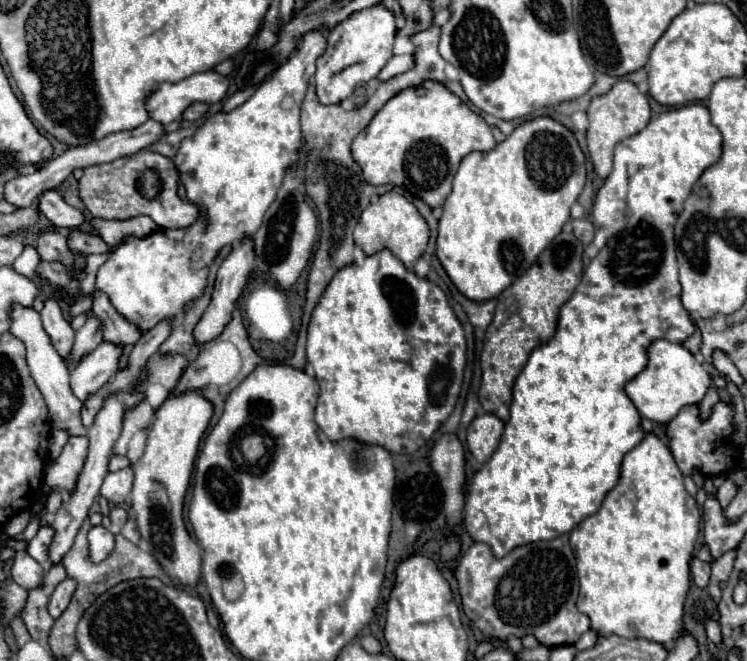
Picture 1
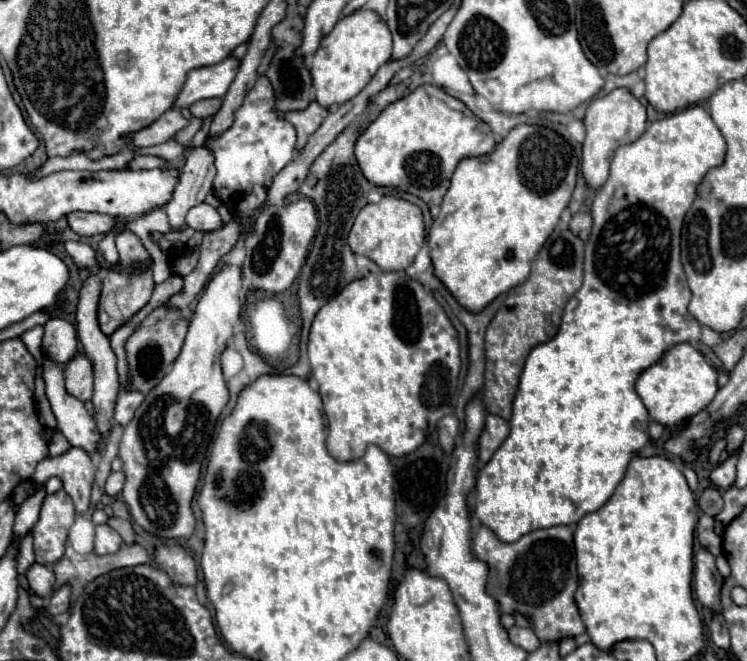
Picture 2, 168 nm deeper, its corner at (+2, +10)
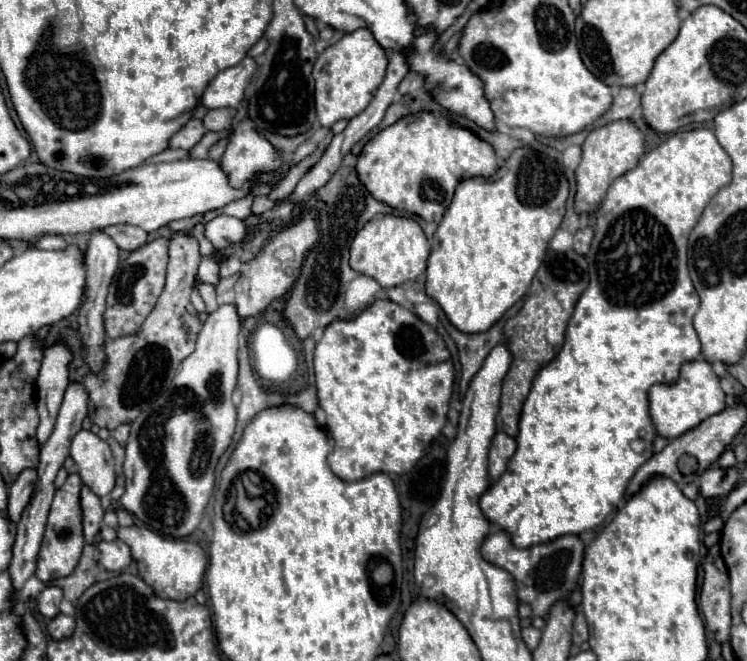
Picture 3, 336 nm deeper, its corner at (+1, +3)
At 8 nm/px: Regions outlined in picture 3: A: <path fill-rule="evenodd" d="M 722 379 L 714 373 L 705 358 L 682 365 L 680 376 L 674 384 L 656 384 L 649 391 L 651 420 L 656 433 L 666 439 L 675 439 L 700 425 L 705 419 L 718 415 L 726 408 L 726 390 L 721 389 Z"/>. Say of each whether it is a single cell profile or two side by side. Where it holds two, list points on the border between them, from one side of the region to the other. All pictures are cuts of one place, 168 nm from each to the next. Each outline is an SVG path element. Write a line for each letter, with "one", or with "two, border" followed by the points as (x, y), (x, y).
A: one

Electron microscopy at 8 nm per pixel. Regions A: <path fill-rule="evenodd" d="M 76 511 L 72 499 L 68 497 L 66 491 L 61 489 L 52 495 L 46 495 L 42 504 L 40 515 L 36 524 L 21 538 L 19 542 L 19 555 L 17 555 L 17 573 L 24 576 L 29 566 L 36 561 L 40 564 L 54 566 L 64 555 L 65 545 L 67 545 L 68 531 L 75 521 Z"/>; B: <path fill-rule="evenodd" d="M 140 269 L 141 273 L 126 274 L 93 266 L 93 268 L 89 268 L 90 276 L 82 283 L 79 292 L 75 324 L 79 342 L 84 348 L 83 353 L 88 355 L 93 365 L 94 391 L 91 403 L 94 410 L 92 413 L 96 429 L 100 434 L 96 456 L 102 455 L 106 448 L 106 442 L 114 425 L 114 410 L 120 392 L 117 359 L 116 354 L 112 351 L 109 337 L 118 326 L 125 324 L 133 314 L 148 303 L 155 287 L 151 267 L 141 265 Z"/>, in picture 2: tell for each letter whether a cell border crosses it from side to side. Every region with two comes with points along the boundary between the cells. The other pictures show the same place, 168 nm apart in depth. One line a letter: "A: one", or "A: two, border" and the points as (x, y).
A: two, border (31, 532), (32, 553), (35, 560)
B: two, border (100, 268), (98, 273), (100, 290), (96, 308), (96, 321), (99, 329), (108, 337)

